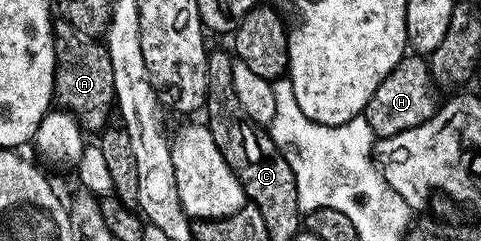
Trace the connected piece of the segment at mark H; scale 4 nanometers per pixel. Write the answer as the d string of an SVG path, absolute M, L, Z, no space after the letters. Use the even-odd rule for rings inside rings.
M418 53L404 54L403 59L397 61L393 73L389 73L389 77L377 85L377 93L369 97L365 114L373 133L379 139L388 139L397 133L405 133L405 129L413 129L429 121L429 117L433 117L437 110L435 94L437 88L431 79L428 60Z

